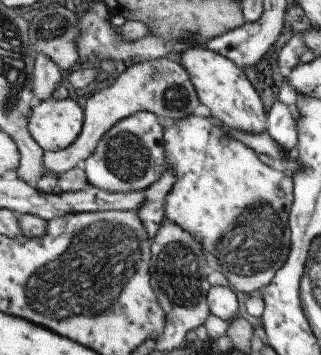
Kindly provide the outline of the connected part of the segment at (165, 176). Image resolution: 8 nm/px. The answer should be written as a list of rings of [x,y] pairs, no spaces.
[[[166,167],[158,180],[142,191],[144,193],[143,205],[134,212],[142,221],[149,240],[156,234],[164,219],[165,196],[174,182],[176,182],[176,175],[173,173],[173,168]]]

